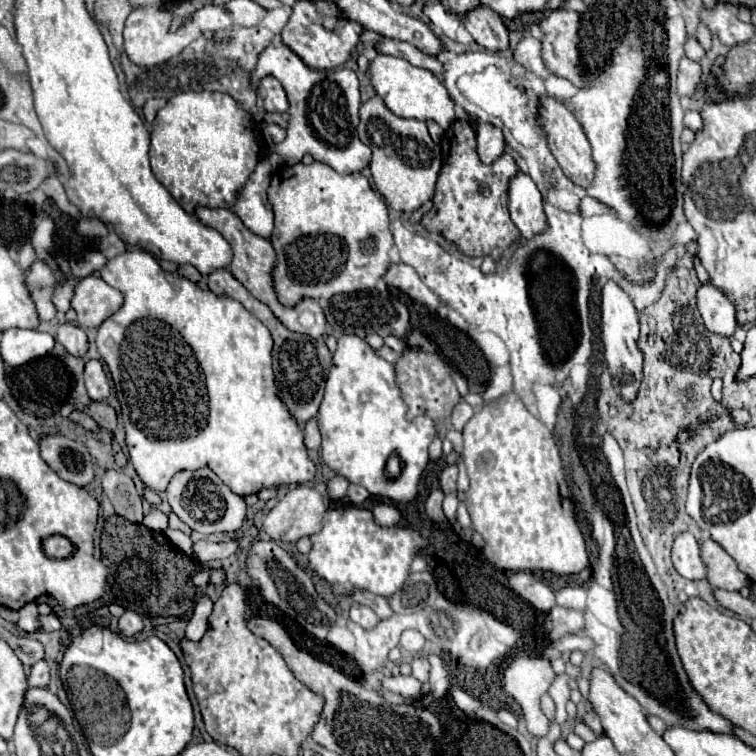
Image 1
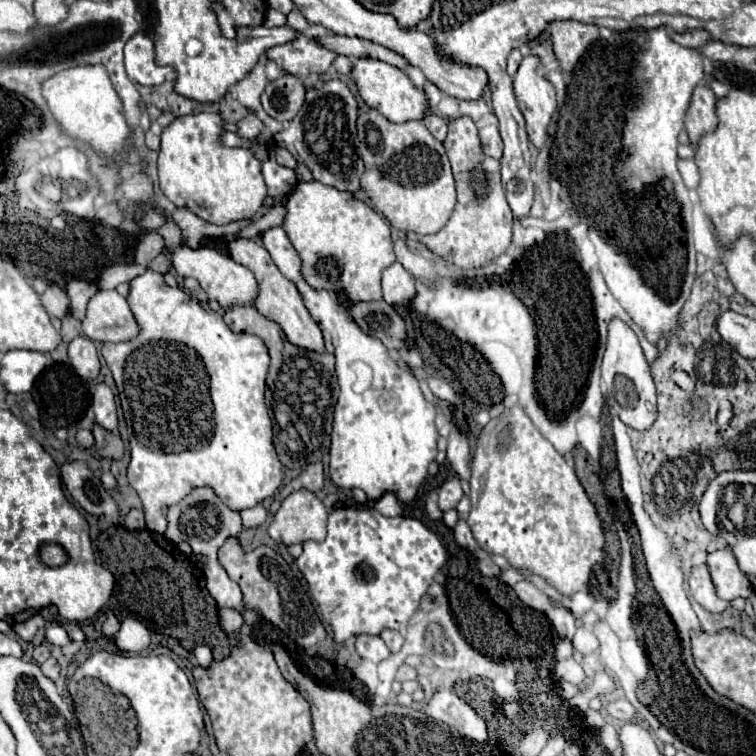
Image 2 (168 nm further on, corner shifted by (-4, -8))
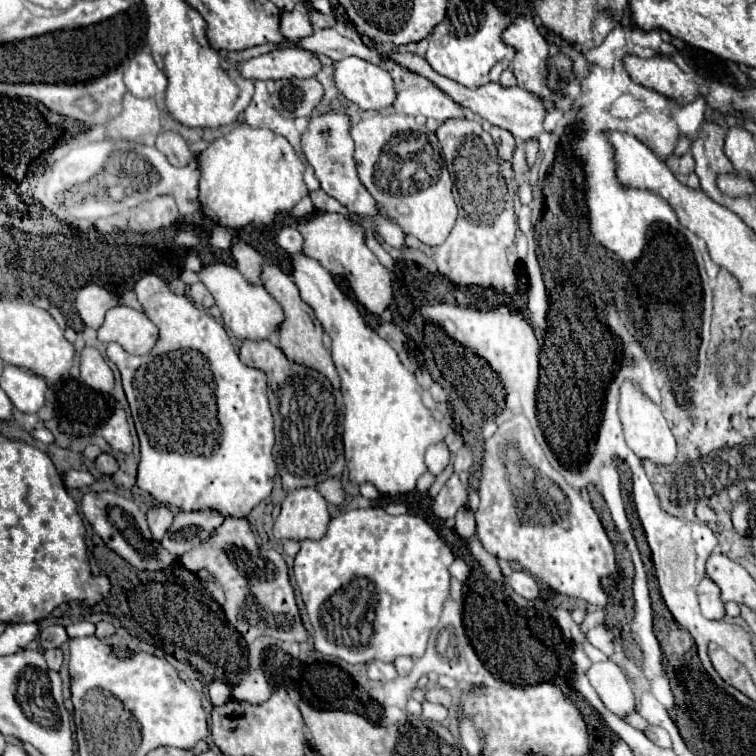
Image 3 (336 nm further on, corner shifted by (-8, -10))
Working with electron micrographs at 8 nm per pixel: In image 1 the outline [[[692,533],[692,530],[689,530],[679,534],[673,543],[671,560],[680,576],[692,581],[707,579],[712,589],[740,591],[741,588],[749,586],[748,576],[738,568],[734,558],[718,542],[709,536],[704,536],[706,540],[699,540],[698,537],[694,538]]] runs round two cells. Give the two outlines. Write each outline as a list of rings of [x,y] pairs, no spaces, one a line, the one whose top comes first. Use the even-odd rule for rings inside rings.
[[[689,530],[678,535],[676,541],[673,543],[671,560],[675,570],[680,573],[680,576],[687,578],[687,580],[707,579],[707,568],[700,556],[699,538],[694,538],[692,533],[692,530]]]
[[[712,537],[700,538],[700,556],[707,568],[707,580],[712,589],[724,589],[728,591],[740,591],[749,586],[749,579],[738,568],[734,558],[714,541]]]

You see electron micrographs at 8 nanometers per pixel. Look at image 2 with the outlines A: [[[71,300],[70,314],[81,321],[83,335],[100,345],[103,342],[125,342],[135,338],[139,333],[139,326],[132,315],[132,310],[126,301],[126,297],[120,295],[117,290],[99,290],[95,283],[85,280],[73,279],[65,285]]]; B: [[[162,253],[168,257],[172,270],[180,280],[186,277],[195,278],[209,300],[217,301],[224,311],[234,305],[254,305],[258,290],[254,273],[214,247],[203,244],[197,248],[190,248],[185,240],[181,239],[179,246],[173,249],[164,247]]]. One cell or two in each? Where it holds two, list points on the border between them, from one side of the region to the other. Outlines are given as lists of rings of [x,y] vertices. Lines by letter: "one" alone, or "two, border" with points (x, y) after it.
A: two, border (98, 290), (87, 301), (83, 318), (80, 320)
B: one

